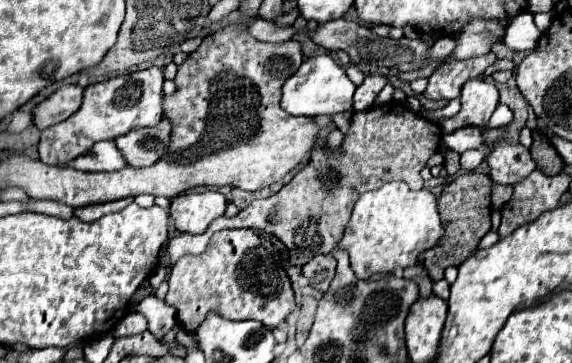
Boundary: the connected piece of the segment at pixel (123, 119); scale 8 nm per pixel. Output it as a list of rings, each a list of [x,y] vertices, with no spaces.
[[[150,67],[144,71],[88,85],[84,89],[82,107],[66,121],[42,131],[42,139],[38,145],[40,159],[46,165],[66,165],[66,161],[88,153],[96,141],[116,139],[140,127],[154,127],[162,119],[162,83],[162,69]]]

